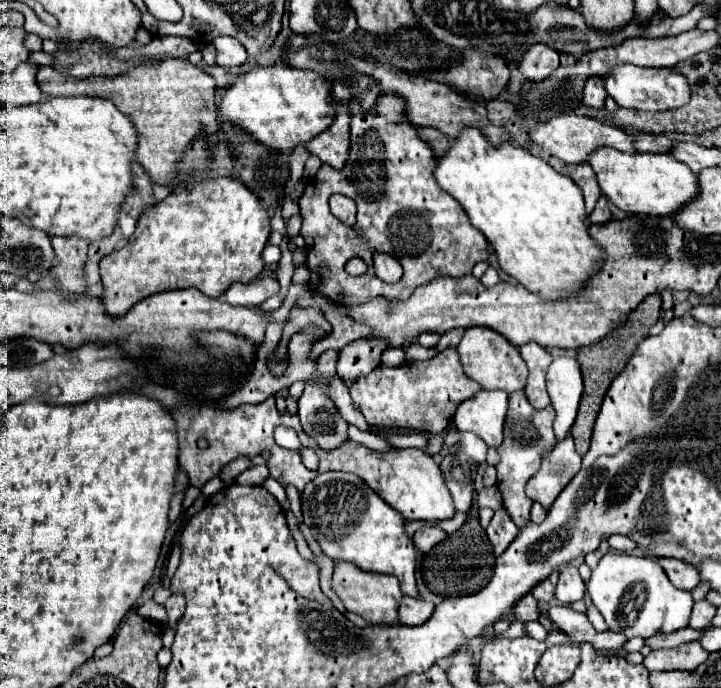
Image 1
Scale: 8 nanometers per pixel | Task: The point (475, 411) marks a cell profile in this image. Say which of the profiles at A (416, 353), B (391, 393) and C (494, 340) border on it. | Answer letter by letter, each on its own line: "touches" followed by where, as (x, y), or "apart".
A: apart
B: touches (463, 401)
C: touches (496, 389)

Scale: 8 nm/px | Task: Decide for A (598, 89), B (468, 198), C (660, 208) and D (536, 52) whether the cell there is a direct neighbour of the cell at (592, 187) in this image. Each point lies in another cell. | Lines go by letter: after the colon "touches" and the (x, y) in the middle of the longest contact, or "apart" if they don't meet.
A: apart
B: touches (573, 182)
C: touches (595, 177)
D: apart

